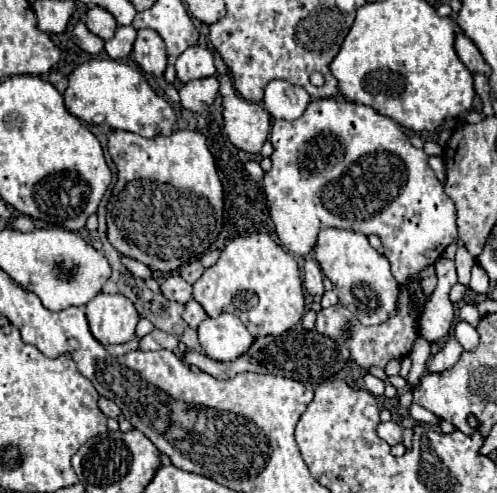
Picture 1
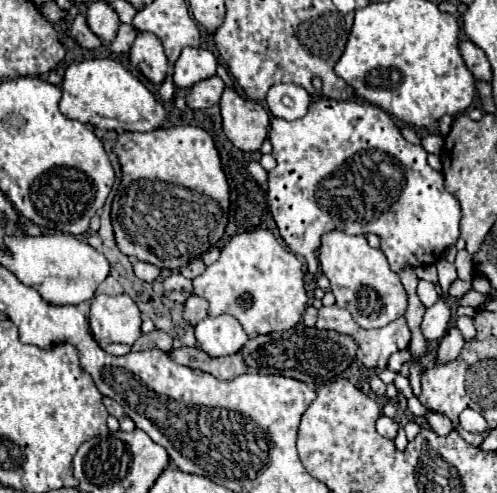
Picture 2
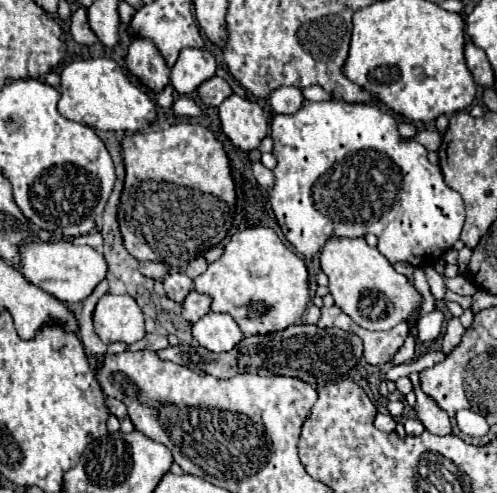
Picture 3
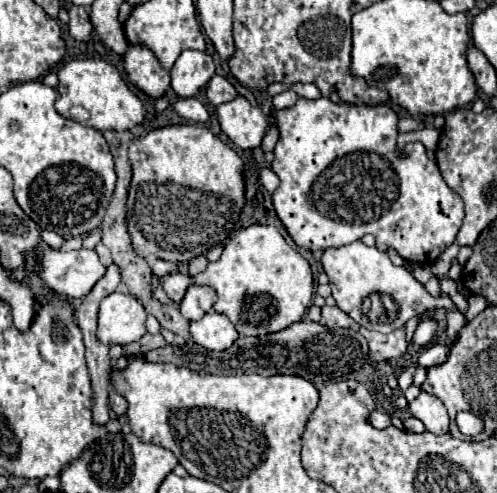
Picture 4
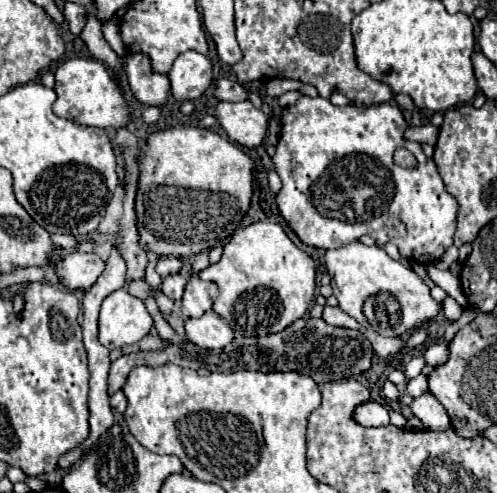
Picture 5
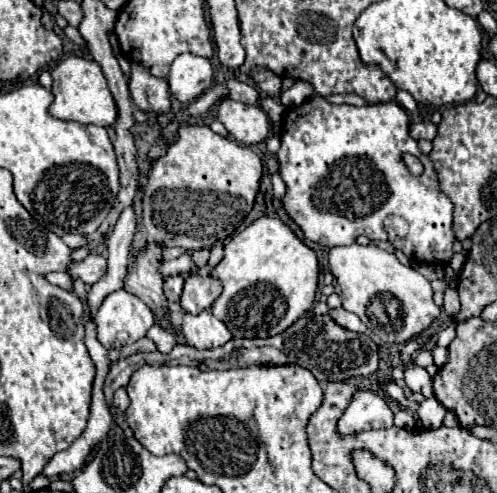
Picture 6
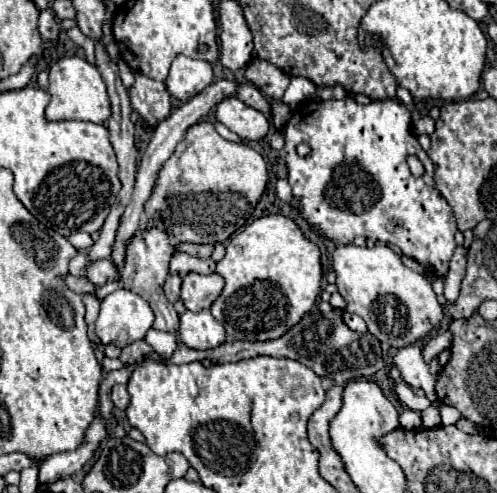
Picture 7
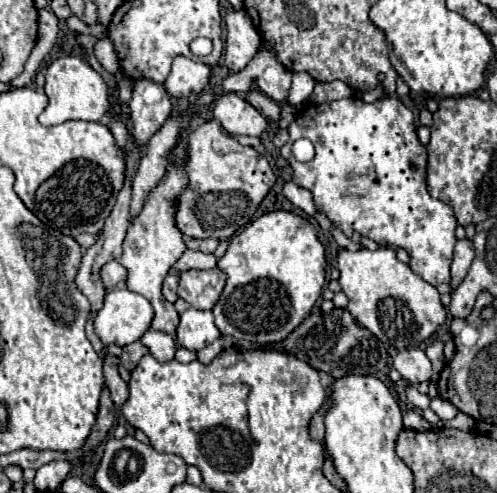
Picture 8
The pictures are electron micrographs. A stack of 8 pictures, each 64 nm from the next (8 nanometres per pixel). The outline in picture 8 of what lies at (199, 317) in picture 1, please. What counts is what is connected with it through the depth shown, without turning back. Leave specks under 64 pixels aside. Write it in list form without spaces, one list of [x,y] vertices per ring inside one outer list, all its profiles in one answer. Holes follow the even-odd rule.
[[[218,266],[210,270],[186,270],[180,272],[178,296],[188,300],[196,310],[212,310],[224,284],[226,276]]]

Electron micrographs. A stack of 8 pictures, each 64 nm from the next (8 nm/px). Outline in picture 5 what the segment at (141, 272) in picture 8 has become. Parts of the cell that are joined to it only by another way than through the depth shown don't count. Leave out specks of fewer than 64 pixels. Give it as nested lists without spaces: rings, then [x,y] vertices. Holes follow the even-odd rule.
[[[140,278],[140,280],[130,280],[128,282],[128,292],[132,294],[132,296],[136,296],[136,298],[148,298],[148,296],[156,296],[158,294],[158,290],[152,290],[150,286],[148,286],[148,282],[146,282],[146,278]]]

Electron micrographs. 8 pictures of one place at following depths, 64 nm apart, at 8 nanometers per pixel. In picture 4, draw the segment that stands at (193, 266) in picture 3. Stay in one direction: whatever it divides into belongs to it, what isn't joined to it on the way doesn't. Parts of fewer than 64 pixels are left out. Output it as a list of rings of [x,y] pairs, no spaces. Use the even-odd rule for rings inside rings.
[[[200,254],[200,256],[196,256],[196,258],[192,258],[192,260],[190,260],[188,272],[190,272],[190,276],[198,276],[200,272],[204,272],[204,270],[206,270],[206,266],[208,266],[206,254]]]

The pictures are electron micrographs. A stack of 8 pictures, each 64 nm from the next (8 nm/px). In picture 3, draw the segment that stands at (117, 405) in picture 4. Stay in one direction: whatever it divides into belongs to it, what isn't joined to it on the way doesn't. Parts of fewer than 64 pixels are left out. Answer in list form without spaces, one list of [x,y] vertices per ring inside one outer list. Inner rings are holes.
[[[108,396],[108,398],[106,398],[106,406],[108,406],[108,410],[110,410],[118,420],[126,418],[126,406],[124,406],[120,400],[116,400],[116,398]]]

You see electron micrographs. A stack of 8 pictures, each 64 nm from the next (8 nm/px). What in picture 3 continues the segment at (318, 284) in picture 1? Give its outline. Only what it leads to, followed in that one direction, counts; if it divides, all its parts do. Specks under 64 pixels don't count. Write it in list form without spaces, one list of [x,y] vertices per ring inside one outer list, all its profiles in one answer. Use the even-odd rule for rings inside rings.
[[[304,100],[304,104],[300,106],[300,112],[294,112],[292,116],[284,116],[284,114],[274,116],[274,120],[272,120],[272,138],[274,138],[274,156],[276,156],[278,164],[274,168],[276,184],[270,192],[270,204],[272,204],[274,216],[276,216],[283,233],[288,236],[292,246],[300,254],[304,254],[306,258],[316,256],[322,250],[322,246],[328,238],[360,238],[360,236],[366,236],[366,234],[374,234],[378,238],[378,250],[392,264],[402,260],[402,262],[408,262],[412,266],[432,266],[460,238],[460,232],[462,232],[462,226],[464,226],[462,196],[456,190],[446,186],[444,176],[440,172],[440,166],[432,164],[426,158],[428,150],[422,144],[418,144],[418,142],[400,142],[400,134],[398,134],[398,128],[396,128],[396,118],[386,106],[382,106],[382,104],[350,104],[350,102],[340,102],[340,100],[322,100],[322,102]]]

